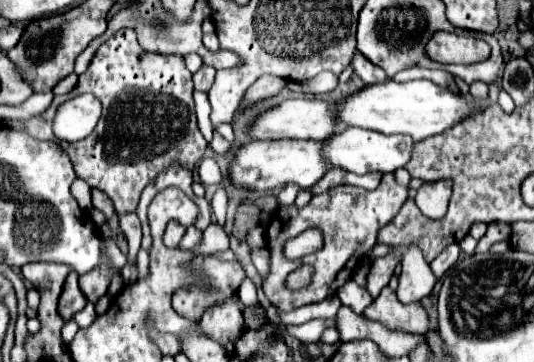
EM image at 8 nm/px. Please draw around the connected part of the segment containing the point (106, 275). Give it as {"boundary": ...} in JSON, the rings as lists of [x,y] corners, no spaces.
{"boundary":[[[96,267],[96,271],[80,275],[80,289],[90,303],[96,305],[96,301],[106,295],[108,285],[110,285],[110,277],[112,275],[106,267]]]}

